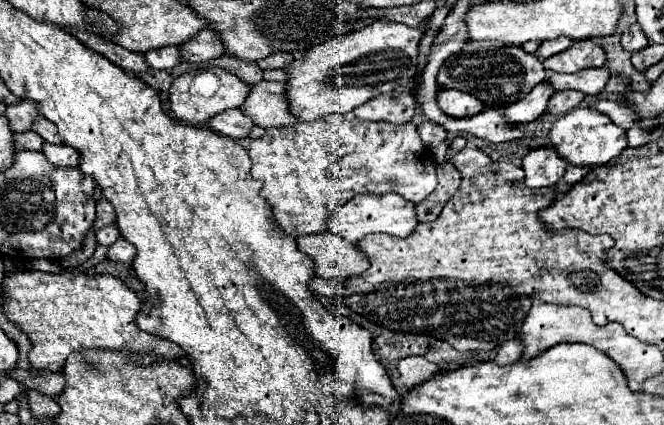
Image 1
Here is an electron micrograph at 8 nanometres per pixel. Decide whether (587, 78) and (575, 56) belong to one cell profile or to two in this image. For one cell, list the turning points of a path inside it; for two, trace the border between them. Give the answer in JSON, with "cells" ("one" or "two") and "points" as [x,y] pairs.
{"cells":"two","points":[[548,71],[574,74],[578,71],[581,71],[582,69],[587,69],[590,67],[598,68],[607,66]]}

